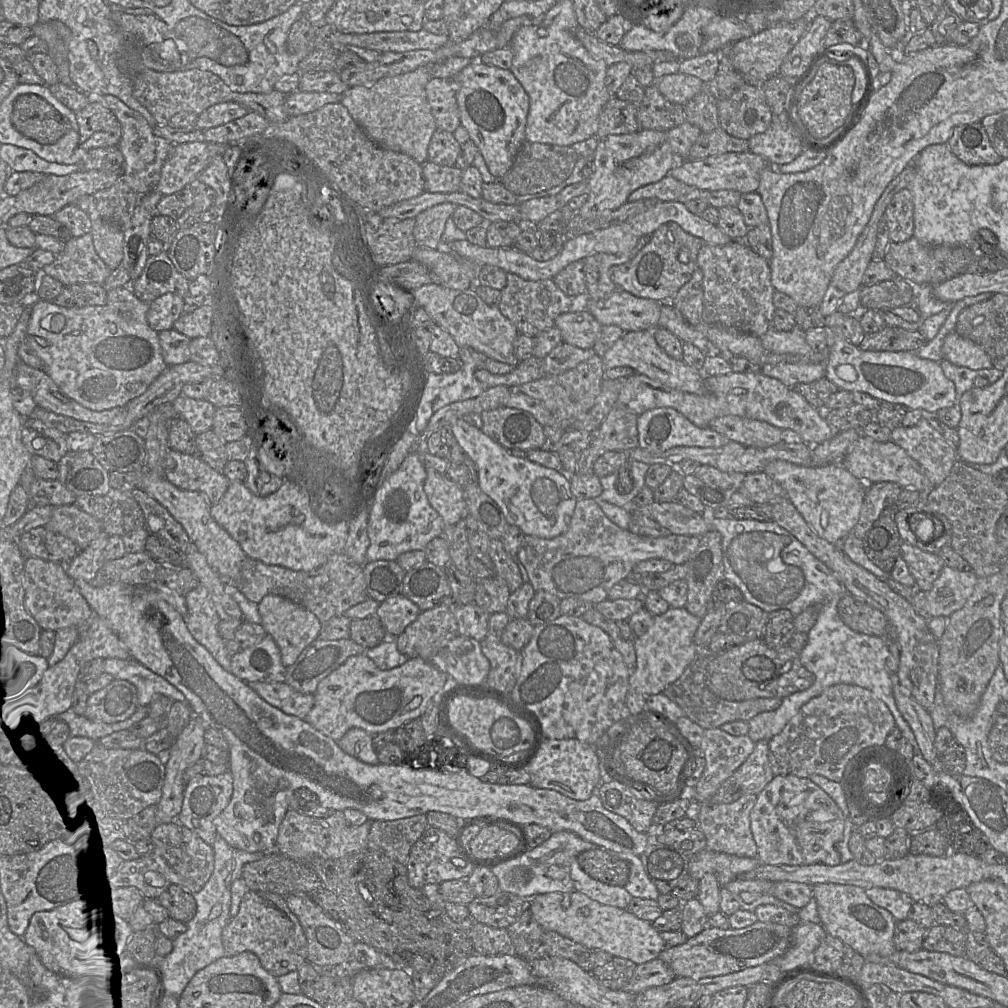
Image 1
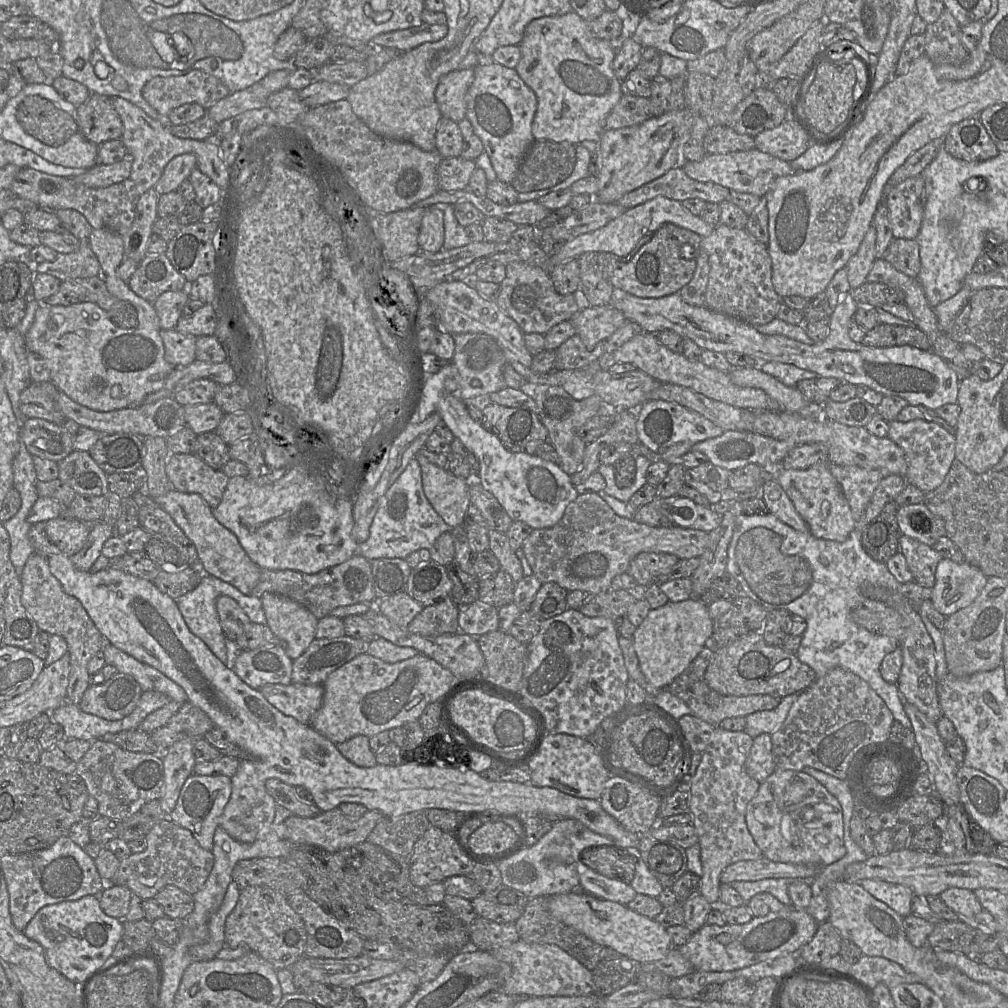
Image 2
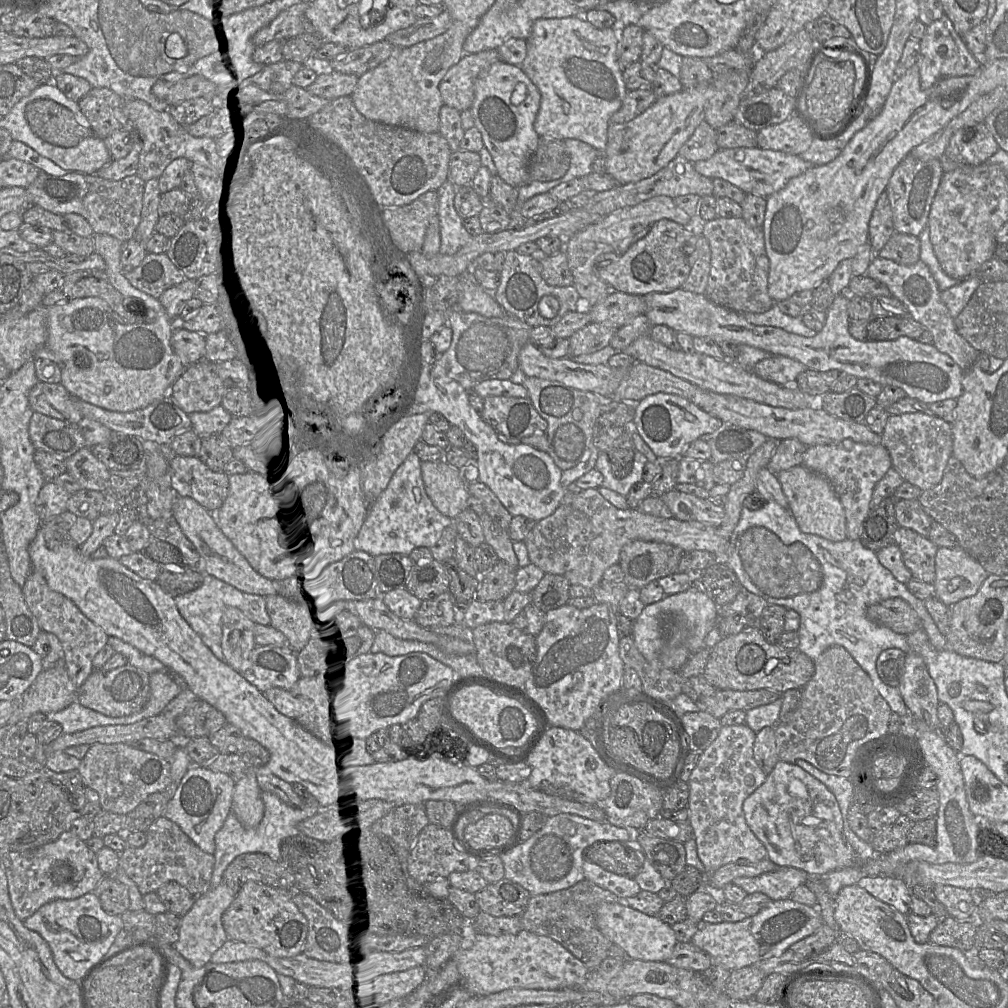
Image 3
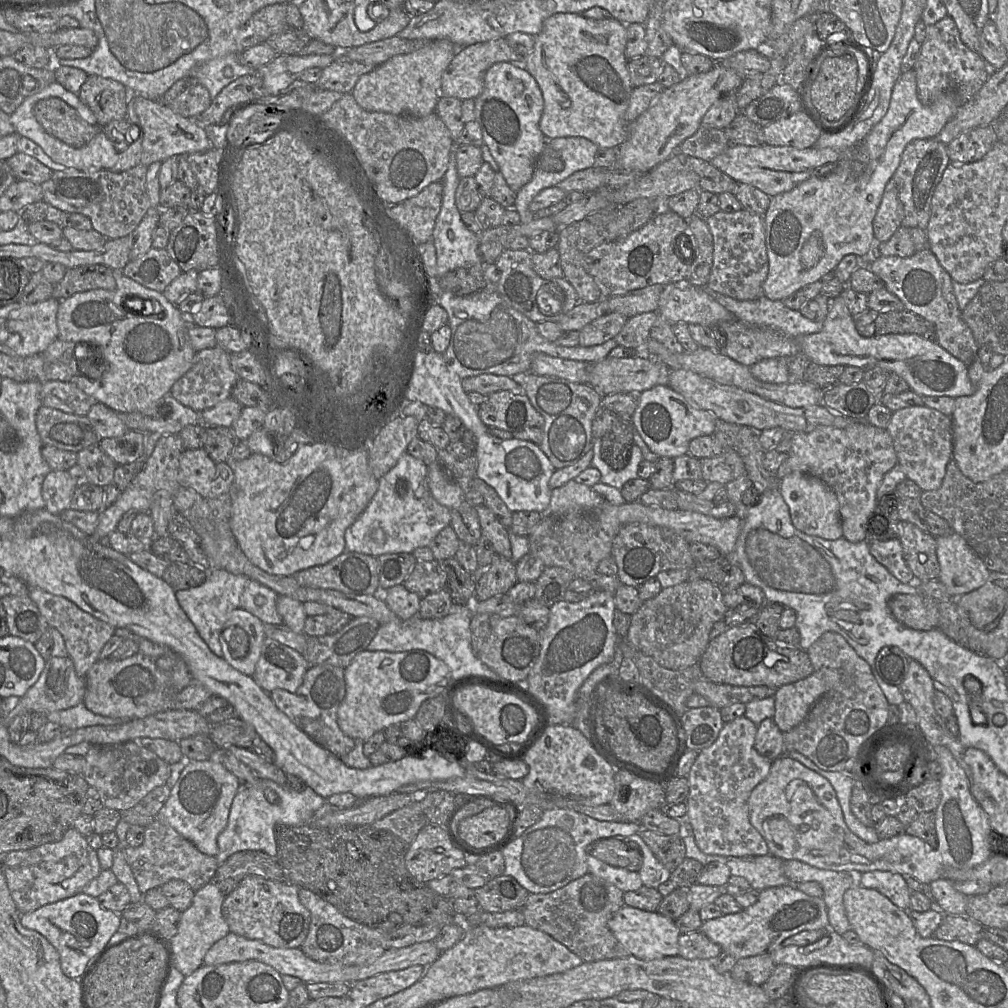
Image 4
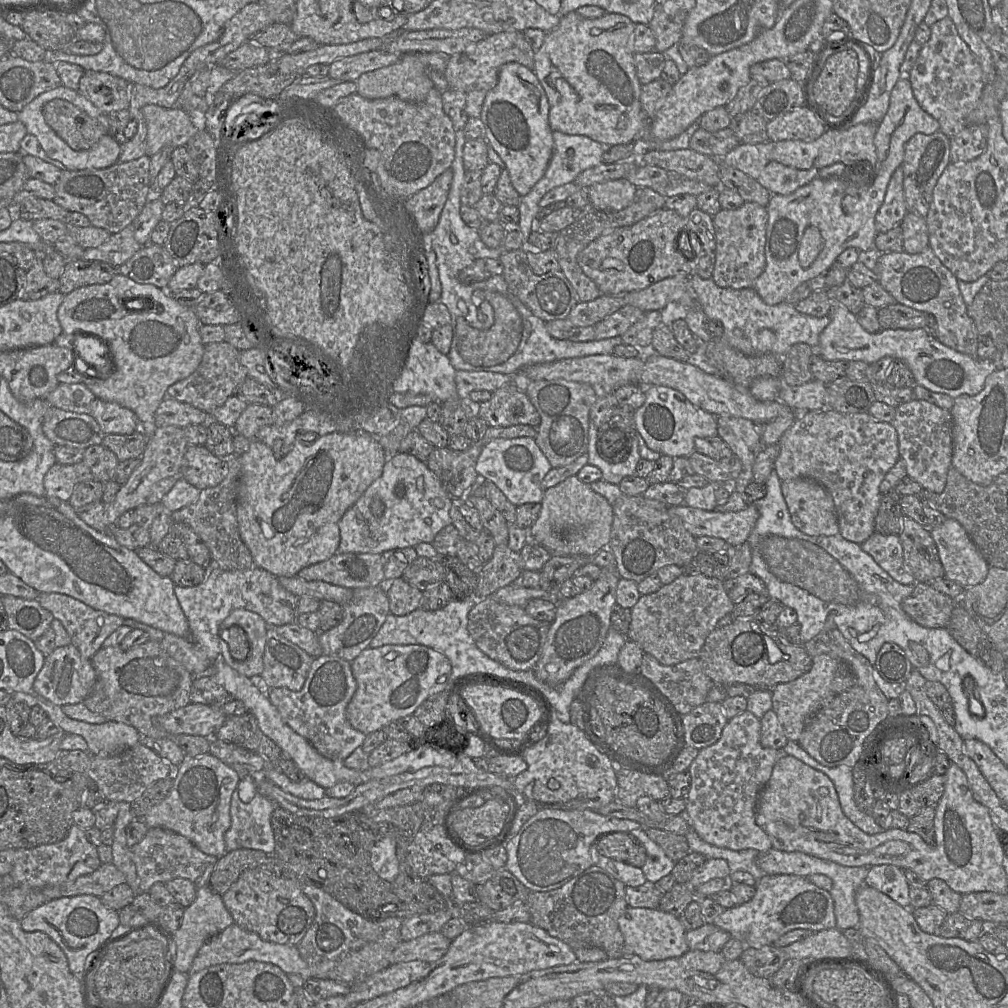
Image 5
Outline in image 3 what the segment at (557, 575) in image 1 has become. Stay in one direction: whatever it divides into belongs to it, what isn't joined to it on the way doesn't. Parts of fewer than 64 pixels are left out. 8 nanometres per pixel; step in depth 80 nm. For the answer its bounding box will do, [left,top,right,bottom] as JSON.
[525,489,727,588]

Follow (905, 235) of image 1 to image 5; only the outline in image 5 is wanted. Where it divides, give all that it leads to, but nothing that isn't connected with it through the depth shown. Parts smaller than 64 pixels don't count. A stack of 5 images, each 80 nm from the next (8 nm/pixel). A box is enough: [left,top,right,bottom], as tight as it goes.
[902,130,950,218]

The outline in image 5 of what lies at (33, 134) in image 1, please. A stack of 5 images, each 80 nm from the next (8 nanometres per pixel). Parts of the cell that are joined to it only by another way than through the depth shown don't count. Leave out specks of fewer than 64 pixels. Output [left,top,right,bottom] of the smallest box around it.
[43,99,108,151]

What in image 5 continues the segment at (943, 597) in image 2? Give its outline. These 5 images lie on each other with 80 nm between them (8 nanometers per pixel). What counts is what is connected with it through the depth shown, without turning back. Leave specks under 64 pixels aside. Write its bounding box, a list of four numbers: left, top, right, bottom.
[930,518,989,589]

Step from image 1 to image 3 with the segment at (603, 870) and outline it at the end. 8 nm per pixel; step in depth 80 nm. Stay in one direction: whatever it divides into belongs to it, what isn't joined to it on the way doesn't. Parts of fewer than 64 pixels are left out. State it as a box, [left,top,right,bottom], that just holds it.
[585,842,641,879]

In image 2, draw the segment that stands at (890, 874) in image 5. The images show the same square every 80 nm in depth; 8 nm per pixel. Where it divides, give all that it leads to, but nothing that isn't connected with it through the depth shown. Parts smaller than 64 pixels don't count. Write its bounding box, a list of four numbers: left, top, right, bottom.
[860,879,914,917]

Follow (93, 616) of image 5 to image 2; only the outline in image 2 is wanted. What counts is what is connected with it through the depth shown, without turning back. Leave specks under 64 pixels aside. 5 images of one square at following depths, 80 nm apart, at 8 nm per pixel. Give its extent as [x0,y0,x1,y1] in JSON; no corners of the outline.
[20,553,106,705]

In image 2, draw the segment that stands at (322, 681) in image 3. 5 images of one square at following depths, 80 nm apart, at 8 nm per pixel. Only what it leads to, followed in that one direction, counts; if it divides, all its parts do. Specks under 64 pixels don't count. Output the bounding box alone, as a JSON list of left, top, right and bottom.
[259,684,324,724]

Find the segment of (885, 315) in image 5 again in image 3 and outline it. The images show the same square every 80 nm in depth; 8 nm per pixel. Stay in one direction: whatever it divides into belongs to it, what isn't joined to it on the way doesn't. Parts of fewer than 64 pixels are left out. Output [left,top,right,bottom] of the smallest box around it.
[866,315,933,344]

